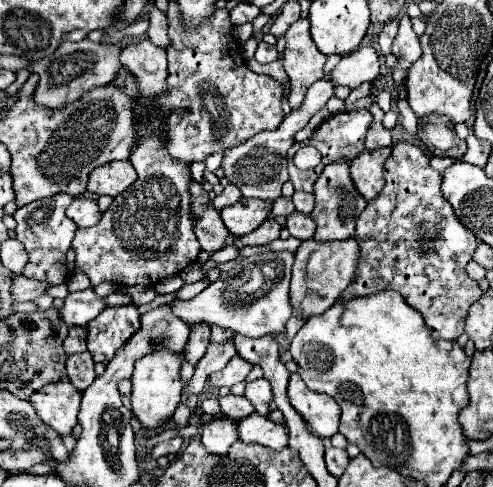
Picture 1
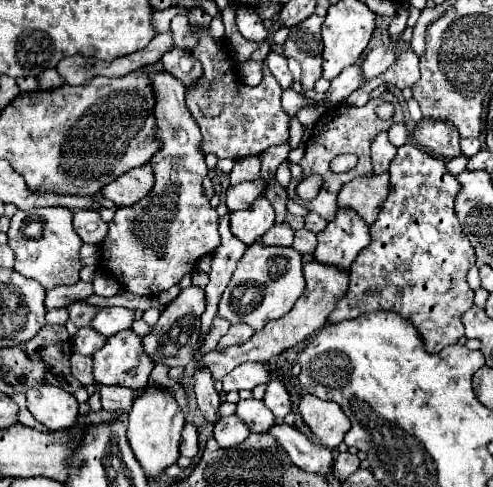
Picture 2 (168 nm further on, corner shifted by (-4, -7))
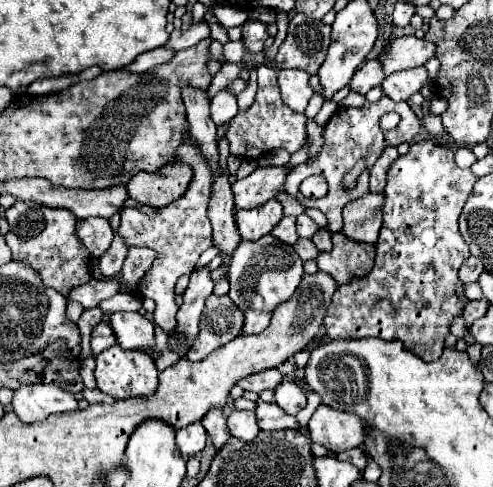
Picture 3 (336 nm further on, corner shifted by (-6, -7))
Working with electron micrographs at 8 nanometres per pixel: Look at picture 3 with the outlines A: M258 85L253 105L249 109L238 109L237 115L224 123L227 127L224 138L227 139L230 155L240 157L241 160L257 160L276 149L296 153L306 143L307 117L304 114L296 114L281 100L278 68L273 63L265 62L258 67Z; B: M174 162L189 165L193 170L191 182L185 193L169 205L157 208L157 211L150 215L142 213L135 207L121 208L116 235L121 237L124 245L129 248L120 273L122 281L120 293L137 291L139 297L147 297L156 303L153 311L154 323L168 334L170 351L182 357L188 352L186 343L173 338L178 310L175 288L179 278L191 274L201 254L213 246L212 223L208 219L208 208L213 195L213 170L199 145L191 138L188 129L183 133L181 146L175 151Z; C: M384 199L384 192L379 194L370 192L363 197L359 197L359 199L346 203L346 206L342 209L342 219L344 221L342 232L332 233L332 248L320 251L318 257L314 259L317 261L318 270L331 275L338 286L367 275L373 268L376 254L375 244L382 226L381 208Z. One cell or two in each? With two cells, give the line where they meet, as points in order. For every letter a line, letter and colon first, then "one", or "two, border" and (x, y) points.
A: one
B: two, border (129, 248), (131, 246), (147, 246), (154, 254), (148, 269), (140, 277), (136, 290)
C: two, border (341, 232), (355, 241), (374, 244)

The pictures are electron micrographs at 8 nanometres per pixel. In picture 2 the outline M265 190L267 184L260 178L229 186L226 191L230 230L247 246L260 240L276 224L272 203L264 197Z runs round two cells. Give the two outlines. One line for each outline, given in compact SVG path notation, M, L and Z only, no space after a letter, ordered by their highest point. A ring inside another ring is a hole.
M261 178L229 186L225 197L228 212L248 209L257 198L264 196L265 190L267 190L267 184Z
M264 196L257 198L248 209L230 212L230 230L247 246L260 240L273 224L276 224L276 214Z

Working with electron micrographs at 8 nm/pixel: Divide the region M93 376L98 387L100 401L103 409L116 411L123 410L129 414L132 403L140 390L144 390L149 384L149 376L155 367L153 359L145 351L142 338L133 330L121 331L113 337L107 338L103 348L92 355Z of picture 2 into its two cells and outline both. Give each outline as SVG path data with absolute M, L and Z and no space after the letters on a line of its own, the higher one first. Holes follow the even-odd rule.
M133 330L121 331L108 337L105 346L96 351L92 358L93 376L97 386L117 385L133 389L136 393L148 386L150 373L156 365L145 351L142 338Z
M117 385L99 386L98 389L100 401L103 409L116 411L123 410L124 414L129 414L132 409L132 403L137 393L128 387Z

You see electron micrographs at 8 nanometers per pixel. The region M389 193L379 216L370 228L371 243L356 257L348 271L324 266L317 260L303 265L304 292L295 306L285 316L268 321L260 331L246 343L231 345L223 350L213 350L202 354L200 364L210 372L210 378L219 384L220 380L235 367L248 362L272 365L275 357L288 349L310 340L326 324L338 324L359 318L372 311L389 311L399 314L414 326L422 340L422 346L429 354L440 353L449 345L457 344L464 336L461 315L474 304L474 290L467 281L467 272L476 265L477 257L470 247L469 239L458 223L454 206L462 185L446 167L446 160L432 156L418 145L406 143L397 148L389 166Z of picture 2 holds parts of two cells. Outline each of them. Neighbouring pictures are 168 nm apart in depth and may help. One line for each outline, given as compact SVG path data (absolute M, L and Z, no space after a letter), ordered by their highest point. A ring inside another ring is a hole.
M406 143L397 148L389 166L389 193L379 216L370 228L371 243L348 269L349 285L337 299L327 317L327 324L338 324L359 318L372 311L389 311L399 314L414 326L429 354L440 353L449 345L457 344L464 336L461 315L474 304L474 290L467 281L467 272L476 265L477 257L470 247L469 239L458 223L454 206L462 185L446 167L446 160L432 156L418 145Z
M317 260L305 262L303 265L304 292L303 296L295 302L295 306L285 316L279 319L268 321L260 331L256 331L253 337L246 343L231 345L223 350L213 350L202 354L200 364L205 366L210 372L210 378L219 384L220 380L233 371L235 367L248 362L258 362L272 365L275 357L288 349L310 340L316 336L323 326L327 324L327 317L341 298L349 285L348 271L337 270L336 267L324 266Z

